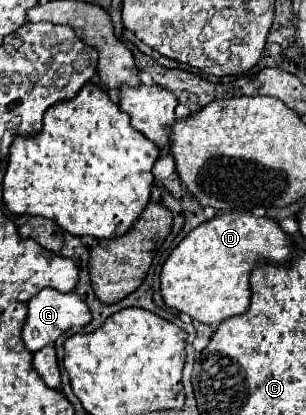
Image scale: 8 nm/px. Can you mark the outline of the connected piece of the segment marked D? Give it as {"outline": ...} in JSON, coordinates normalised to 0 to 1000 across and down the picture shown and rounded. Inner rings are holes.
{"outline":[[[732,511],[699,520],[693,530],[641,545],[542,622],[529,655],[523,655],[523,704],[542,737],[614,757],[627,771],[686,781],[693,790],[712,786],[725,771],[804,752],[817,733],[817,651],[843,631],[935,631],[948,627],[948,578],[941,564],[908,545],[889,525],[843,525],[817,511]]]}

